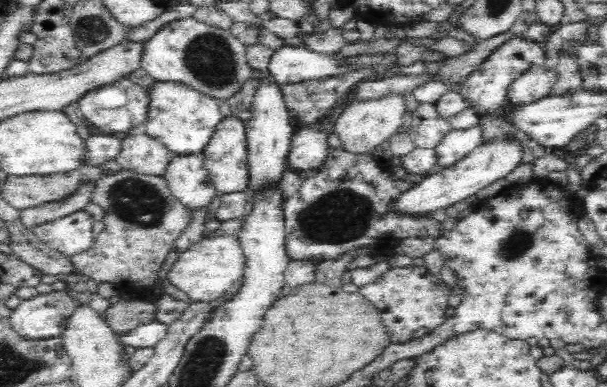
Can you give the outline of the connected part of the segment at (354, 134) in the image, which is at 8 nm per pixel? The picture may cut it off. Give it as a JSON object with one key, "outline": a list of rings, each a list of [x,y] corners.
{"outline":[[[403,90],[403,92],[383,94],[371,100],[355,99],[351,102],[335,122],[335,133],[343,141],[345,151],[358,154],[372,153],[377,145],[381,145],[400,131],[403,117],[407,112],[405,95],[408,93],[409,91]]]}

